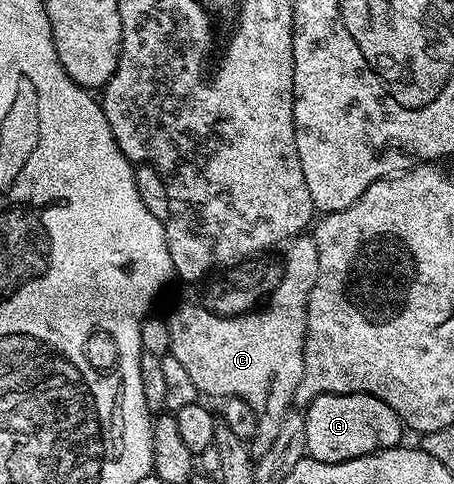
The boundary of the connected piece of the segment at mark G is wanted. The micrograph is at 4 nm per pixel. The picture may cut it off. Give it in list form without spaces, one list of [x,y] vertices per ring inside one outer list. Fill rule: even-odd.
[[[322,394],[308,404],[303,419],[305,420],[307,453],[310,458],[318,462],[337,464],[345,460],[360,458],[366,454],[375,454],[379,450],[389,450],[404,441],[405,427],[397,416],[397,412],[393,412],[389,404],[368,394]]]

